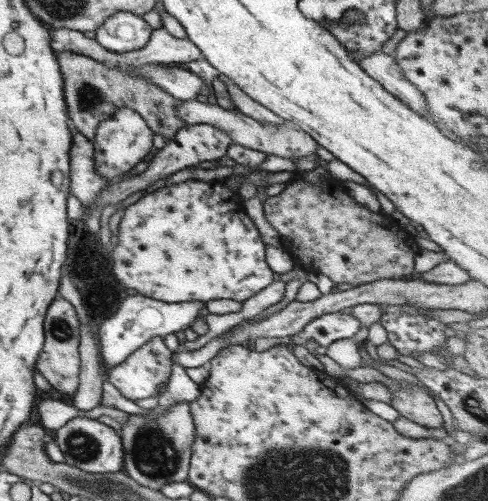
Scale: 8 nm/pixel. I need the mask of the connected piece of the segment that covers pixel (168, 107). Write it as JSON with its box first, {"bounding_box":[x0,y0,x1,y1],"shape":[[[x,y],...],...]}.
{"bounding_box":[57,50,186,142],"shape":[[[68,50],[57,52],[62,72],[62,85],[65,88],[65,100],[70,123],[81,135],[91,142],[97,135],[98,126],[112,117],[121,107],[133,109],[142,116],[147,126],[158,135],[165,137],[166,142],[176,135],[186,123],[177,114],[177,105],[181,102],[171,96],[165,89],[150,83],[144,76],[137,76],[126,70],[108,67],[85,55]]]}

